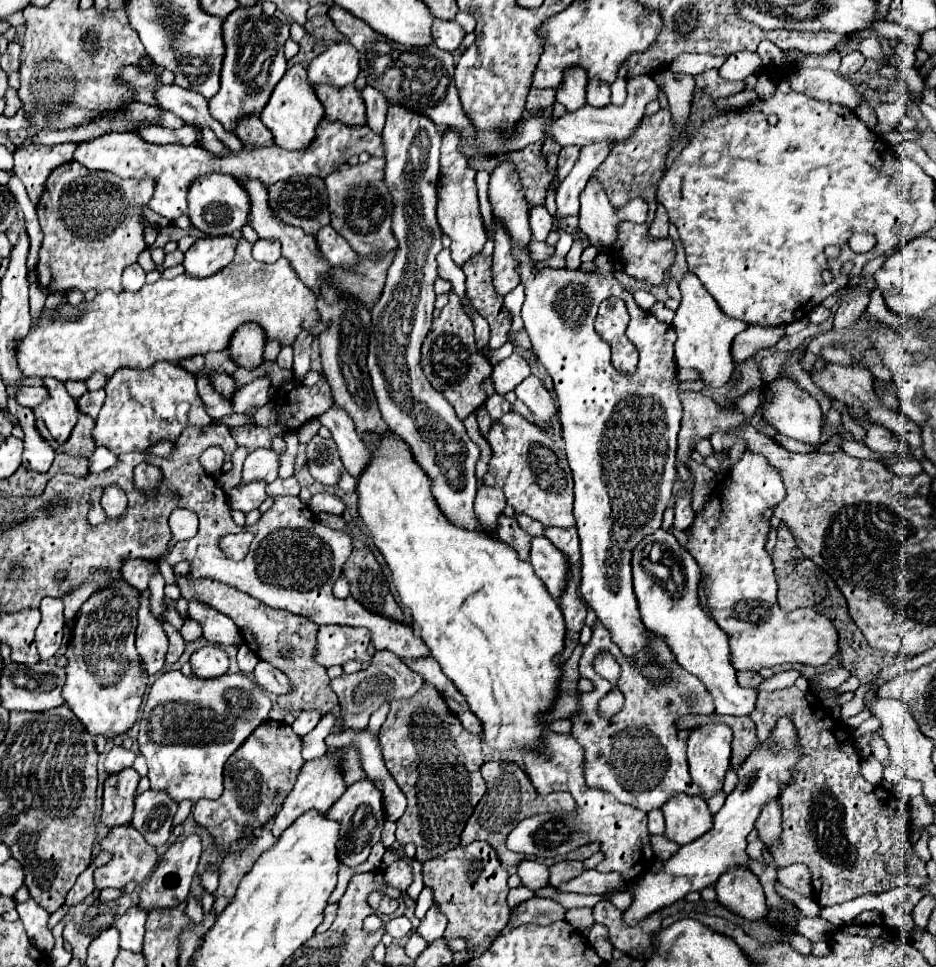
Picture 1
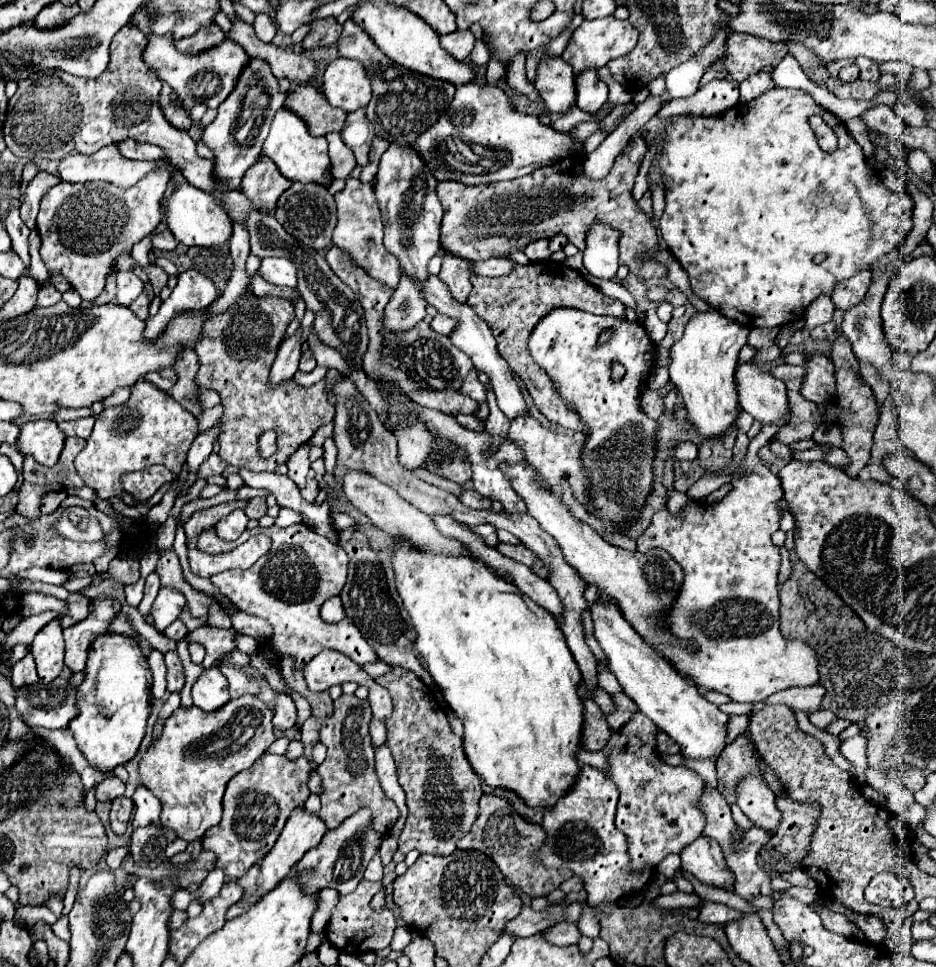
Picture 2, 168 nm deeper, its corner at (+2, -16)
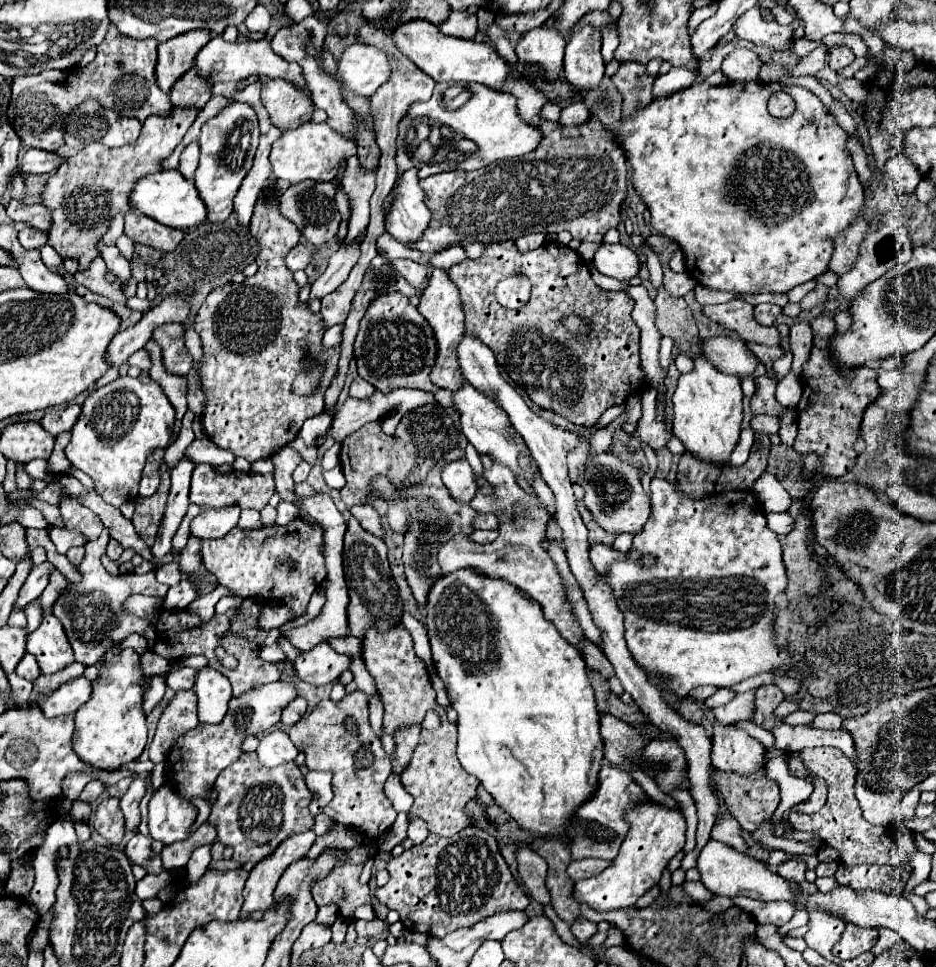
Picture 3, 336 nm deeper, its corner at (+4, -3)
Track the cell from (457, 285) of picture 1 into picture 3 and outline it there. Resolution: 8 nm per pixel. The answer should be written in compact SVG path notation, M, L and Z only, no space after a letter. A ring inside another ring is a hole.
M396 259L390 263L394 263L394 269L414 287L422 287L426 283L426 267L414 263L414 261L408 261L408 259Z

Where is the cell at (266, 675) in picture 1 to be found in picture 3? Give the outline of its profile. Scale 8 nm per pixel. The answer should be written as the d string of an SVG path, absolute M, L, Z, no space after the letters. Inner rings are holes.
M296 697L294 703L286 705L286 709L282 711L282 719L280 719L280 721L282 721L286 727L292 727L294 723L298 723L298 719L302 719L302 715L306 713L306 707L308 707L306 699Z

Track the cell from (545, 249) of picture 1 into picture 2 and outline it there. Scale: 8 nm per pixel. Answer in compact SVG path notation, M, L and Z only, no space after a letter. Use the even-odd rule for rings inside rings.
M490 258L484 262L474 262L474 272L480 276L506 276L516 268L516 262L510 258Z

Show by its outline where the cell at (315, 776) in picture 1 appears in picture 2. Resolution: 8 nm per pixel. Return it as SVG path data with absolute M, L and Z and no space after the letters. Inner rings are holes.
M300 806L294 808L292 814L290 814L290 818L286 820L284 830L278 836L274 848L262 860L262 866L260 866L260 882L258 882L258 896L264 896L264 892L270 892L284 876L288 876L290 868L300 860L300 856L304 856L304 852L308 848L312 848L312 846L318 844L318 840L324 836L326 830L328 830L326 828L326 822L318 814L308 812L304 806L302 808Z

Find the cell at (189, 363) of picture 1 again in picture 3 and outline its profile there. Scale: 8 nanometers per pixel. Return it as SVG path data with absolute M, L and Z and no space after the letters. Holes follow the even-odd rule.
M140 349L140 351L132 353L132 355L130 355L130 359L128 359L128 363L130 363L130 365L138 365L138 367L140 367L140 369L144 369L144 371L148 371L148 369L150 369L150 357L148 357L148 353L146 353L144 349Z

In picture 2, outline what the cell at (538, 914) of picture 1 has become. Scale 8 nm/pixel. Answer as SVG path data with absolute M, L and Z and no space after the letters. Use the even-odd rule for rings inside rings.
M558 922L546 930L540 932L548 942L556 944L556 946L568 946L568 944L576 944L580 938L580 930L576 928L576 924L572 922Z

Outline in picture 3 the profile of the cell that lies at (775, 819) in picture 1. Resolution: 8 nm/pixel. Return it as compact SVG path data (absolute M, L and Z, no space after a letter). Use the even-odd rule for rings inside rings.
M712 725L712 765L722 771L752 775L764 767L764 747L736 725Z

